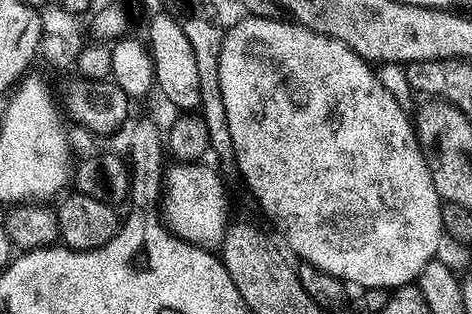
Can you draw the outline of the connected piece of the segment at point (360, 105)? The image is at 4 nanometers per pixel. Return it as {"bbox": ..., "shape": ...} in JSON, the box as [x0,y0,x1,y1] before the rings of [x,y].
{"bbox":[219,19,443,289],"shape":[[[241,19],[237,24],[230,26],[225,32],[225,40],[223,41],[223,49],[219,53],[219,89],[223,89],[223,109],[227,109],[227,129],[231,129],[231,145],[235,149],[235,157],[237,158],[236,170],[241,170],[241,175],[245,178],[245,183],[249,186],[251,194],[257,198],[257,203],[261,206],[261,211],[281,230],[281,235],[285,238],[284,246],[298,260],[315,265],[319,269],[323,269],[327,273],[331,273],[335,277],[339,277],[346,284],[358,283],[358,288],[366,287],[388,287],[396,289],[412,284],[416,280],[417,274],[423,269],[423,265],[427,265],[432,259],[438,258],[441,247],[441,239],[443,240],[443,232],[441,229],[441,209],[443,200],[441,194],[435,189],[435,185],[431,181],[431,169],[425,160],[425,154],[421,152],[421,142],[417,140],[414,120],[407,112],[401,108],[401,103],[377,80],[377,75],[372,66],[360,59],[351,48],[347,46],[342,39],[330,39],[328,35],[320,35],[318,31],[313,30],[312,26],[306,25],[301,21],[288,21],[284,23],[281,19]]]}

